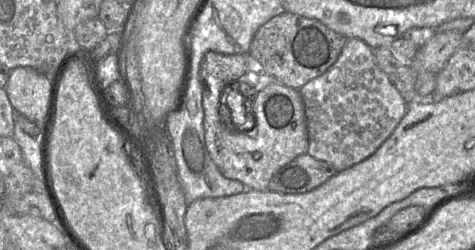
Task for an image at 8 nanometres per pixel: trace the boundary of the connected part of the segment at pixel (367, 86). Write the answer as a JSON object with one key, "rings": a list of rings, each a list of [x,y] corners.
{"rings":[[[350,38],[336,62],[298,91],[307,120],[312,157],[343,171],[370,157],[393,133],[407,110],[407,102],[377,66],[374,50],[364,41]]]}

